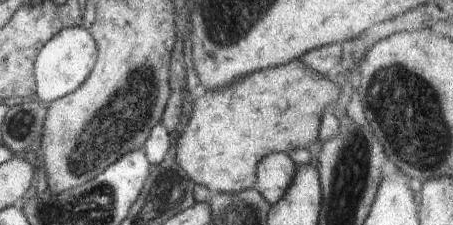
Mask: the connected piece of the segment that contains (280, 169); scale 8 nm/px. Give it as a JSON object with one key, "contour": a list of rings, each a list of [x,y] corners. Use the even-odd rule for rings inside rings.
{"contour":[[[269,153],[261,159],[256,172],[253,187],[267,200],[270,206],[275,205],[285,195],[287,187],[293,183],[297,173],[297,164],[287,153]]]}

